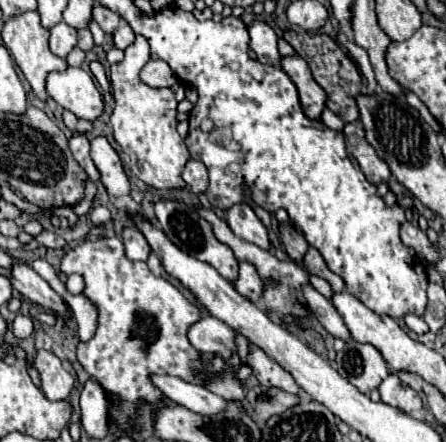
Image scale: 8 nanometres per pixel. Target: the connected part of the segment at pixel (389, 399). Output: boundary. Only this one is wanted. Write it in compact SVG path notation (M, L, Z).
M389 375L381 385L379 385L379 393L381 393L381 401L401 409L403 413L413 413L413 411L421 411L421 399L419 395L405 385L397 375Z

